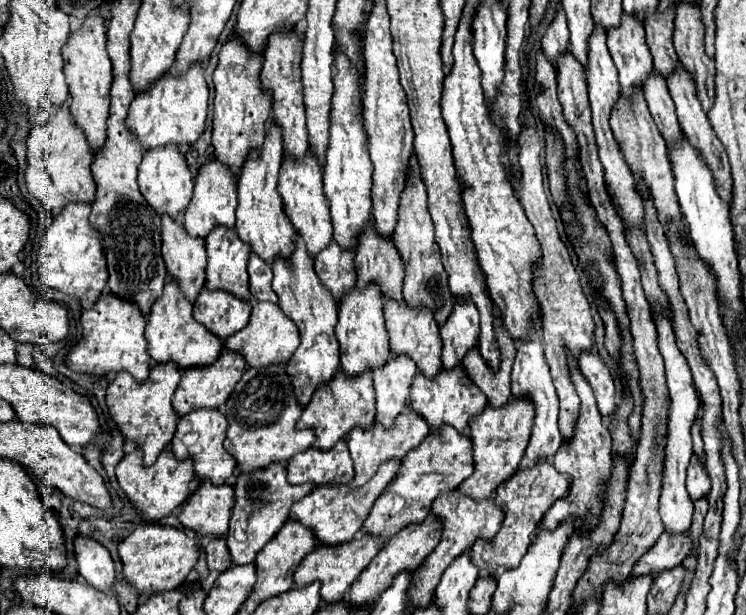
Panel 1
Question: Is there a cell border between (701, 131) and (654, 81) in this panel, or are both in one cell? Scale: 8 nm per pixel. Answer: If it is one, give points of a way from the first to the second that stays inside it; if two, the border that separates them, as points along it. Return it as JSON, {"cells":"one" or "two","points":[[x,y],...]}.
{"cells":"two","points":[[667,79],[667,87],[670,96],[674,101],[675,111],[684,138]]}

